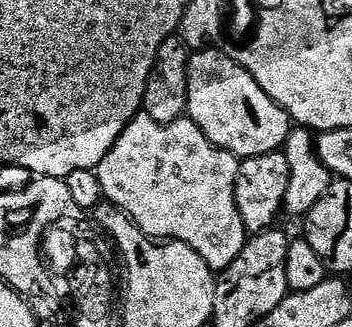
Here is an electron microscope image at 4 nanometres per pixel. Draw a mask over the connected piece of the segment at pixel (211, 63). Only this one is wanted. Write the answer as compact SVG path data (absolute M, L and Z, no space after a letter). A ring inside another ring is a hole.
M206 48L195 53L189 63L194 74L187 74L187 82L194 82L194 86L187 86L189 121L196 123L202 135L213 145L222 142L222 138L218 138L222 130L230 130L230 126L238 126L238 122L242 122L242 98L250 98L250 102L258 106L258 87L254 85L250 73L239 66L233 57L225 58L216 51ZM218 74L222 74L222 82L218 82ZM214 110L218 110L218 114L214 114ZM218 118L222 118L222 130L214 130L214 126L218 126Z

